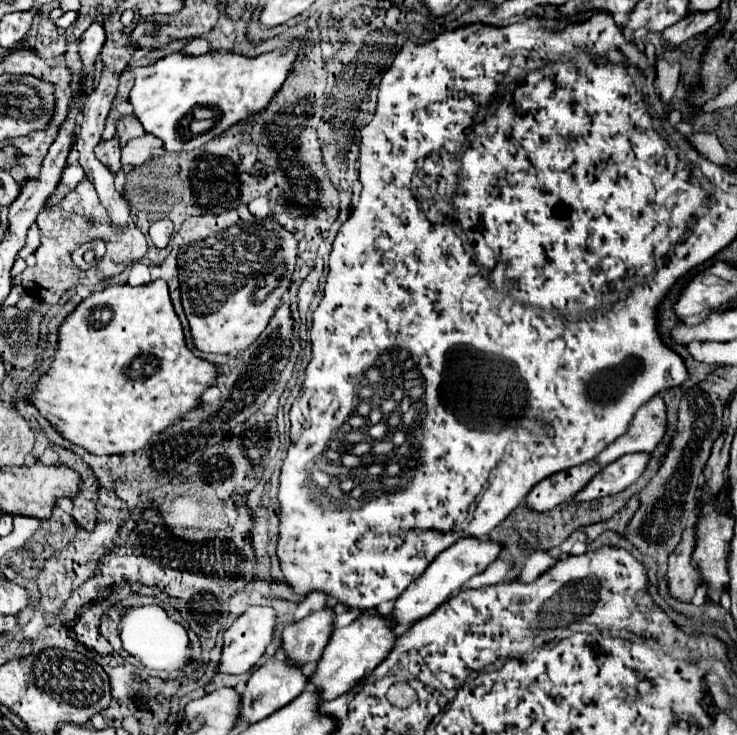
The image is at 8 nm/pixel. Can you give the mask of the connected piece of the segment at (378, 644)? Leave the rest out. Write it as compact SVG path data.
M374 611L362 613L348 627L334 629L330 635L330 643L324 647L314 673L308 677L308 681L320 693L320 701L332 701L340 697L348 693L358 681L368 677L378 665L378 661L382 661L388 655L394 641L396 637L390 627L390 617L380 617Z

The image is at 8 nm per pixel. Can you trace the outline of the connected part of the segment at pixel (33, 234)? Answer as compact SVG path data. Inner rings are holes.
M32 223L28 229L28 237L26 237L26 245L20 249L20 257L26 259L30 253L34 253L38 249L38 225Z

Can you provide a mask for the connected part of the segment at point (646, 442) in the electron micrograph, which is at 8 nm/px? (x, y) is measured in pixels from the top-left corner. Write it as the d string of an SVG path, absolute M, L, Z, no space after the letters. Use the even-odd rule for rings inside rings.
M658 395L650 401L646 401L634 413L634 417L628 425L628 431L622 437L618 437L616 441L612 441L602 453L598 453L594 463L604 467L628 453L654 451L656 445L660 443L660 439L664 437L664 427L666 427L666 407L664 407L662 397Z

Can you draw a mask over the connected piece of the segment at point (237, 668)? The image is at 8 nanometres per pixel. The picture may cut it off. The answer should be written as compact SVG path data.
M250 607L244 615L240 615L230 625L230 629L224 631L224 645L218 663L218 673L232 673L232 675L248 673L264 655L264 649L270 645L274 625L276 625L276 615L272 607Z

